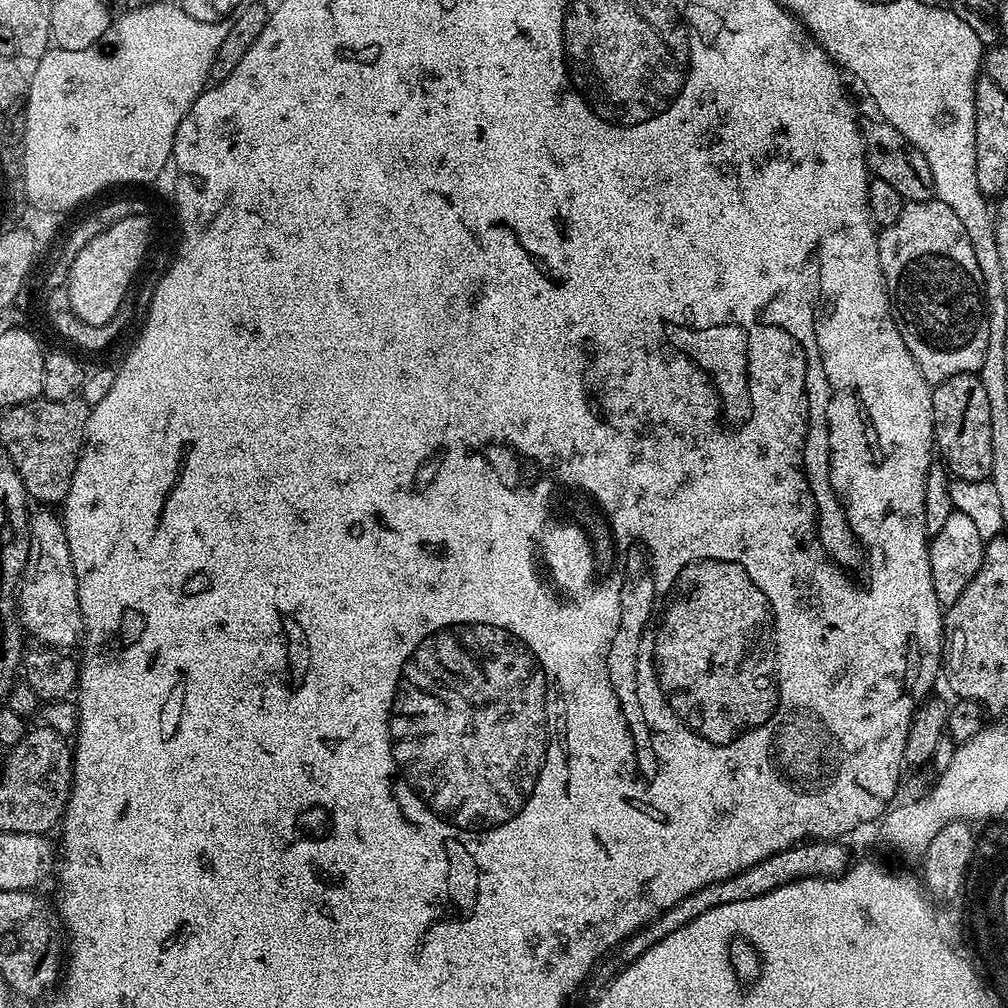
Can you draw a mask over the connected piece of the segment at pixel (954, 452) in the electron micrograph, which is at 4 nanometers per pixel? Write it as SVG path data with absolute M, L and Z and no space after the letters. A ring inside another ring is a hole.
M954 374L932 390L932 439L949 473L957 480L978 482L992 475L994 449L990 447L990 402L979 375Z

